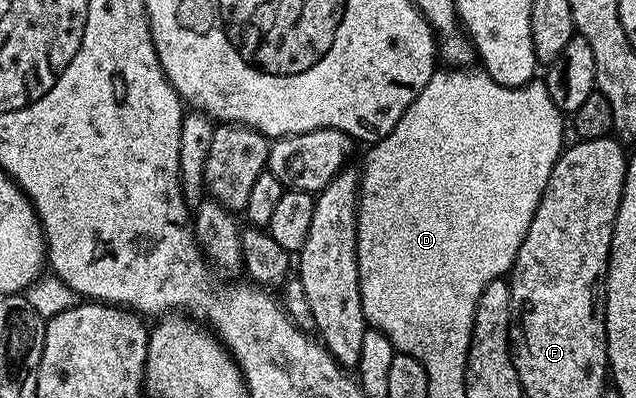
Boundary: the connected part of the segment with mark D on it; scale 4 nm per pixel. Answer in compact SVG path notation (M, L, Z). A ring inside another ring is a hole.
M439 68L431 76L428 85L410 104L409 109L401 116L393 130L386 138L366 149L367 157L359 172L359 213L357 214L357 266L360 272L360 298L364 308L364 318L370 327L376 328L389 338L396 353L412 356L426 368L437 354L445 358L457 358L457 354L469 354L473 318L477 302L489 286L489 282L502 280L515 265L517 250L529 234L533 214L540 204L541 194L552 176L553 166L560 156L563 141L564 113L551 98L544 81L534 80L521 87L505 87L496 82L485 70L479 68Z

